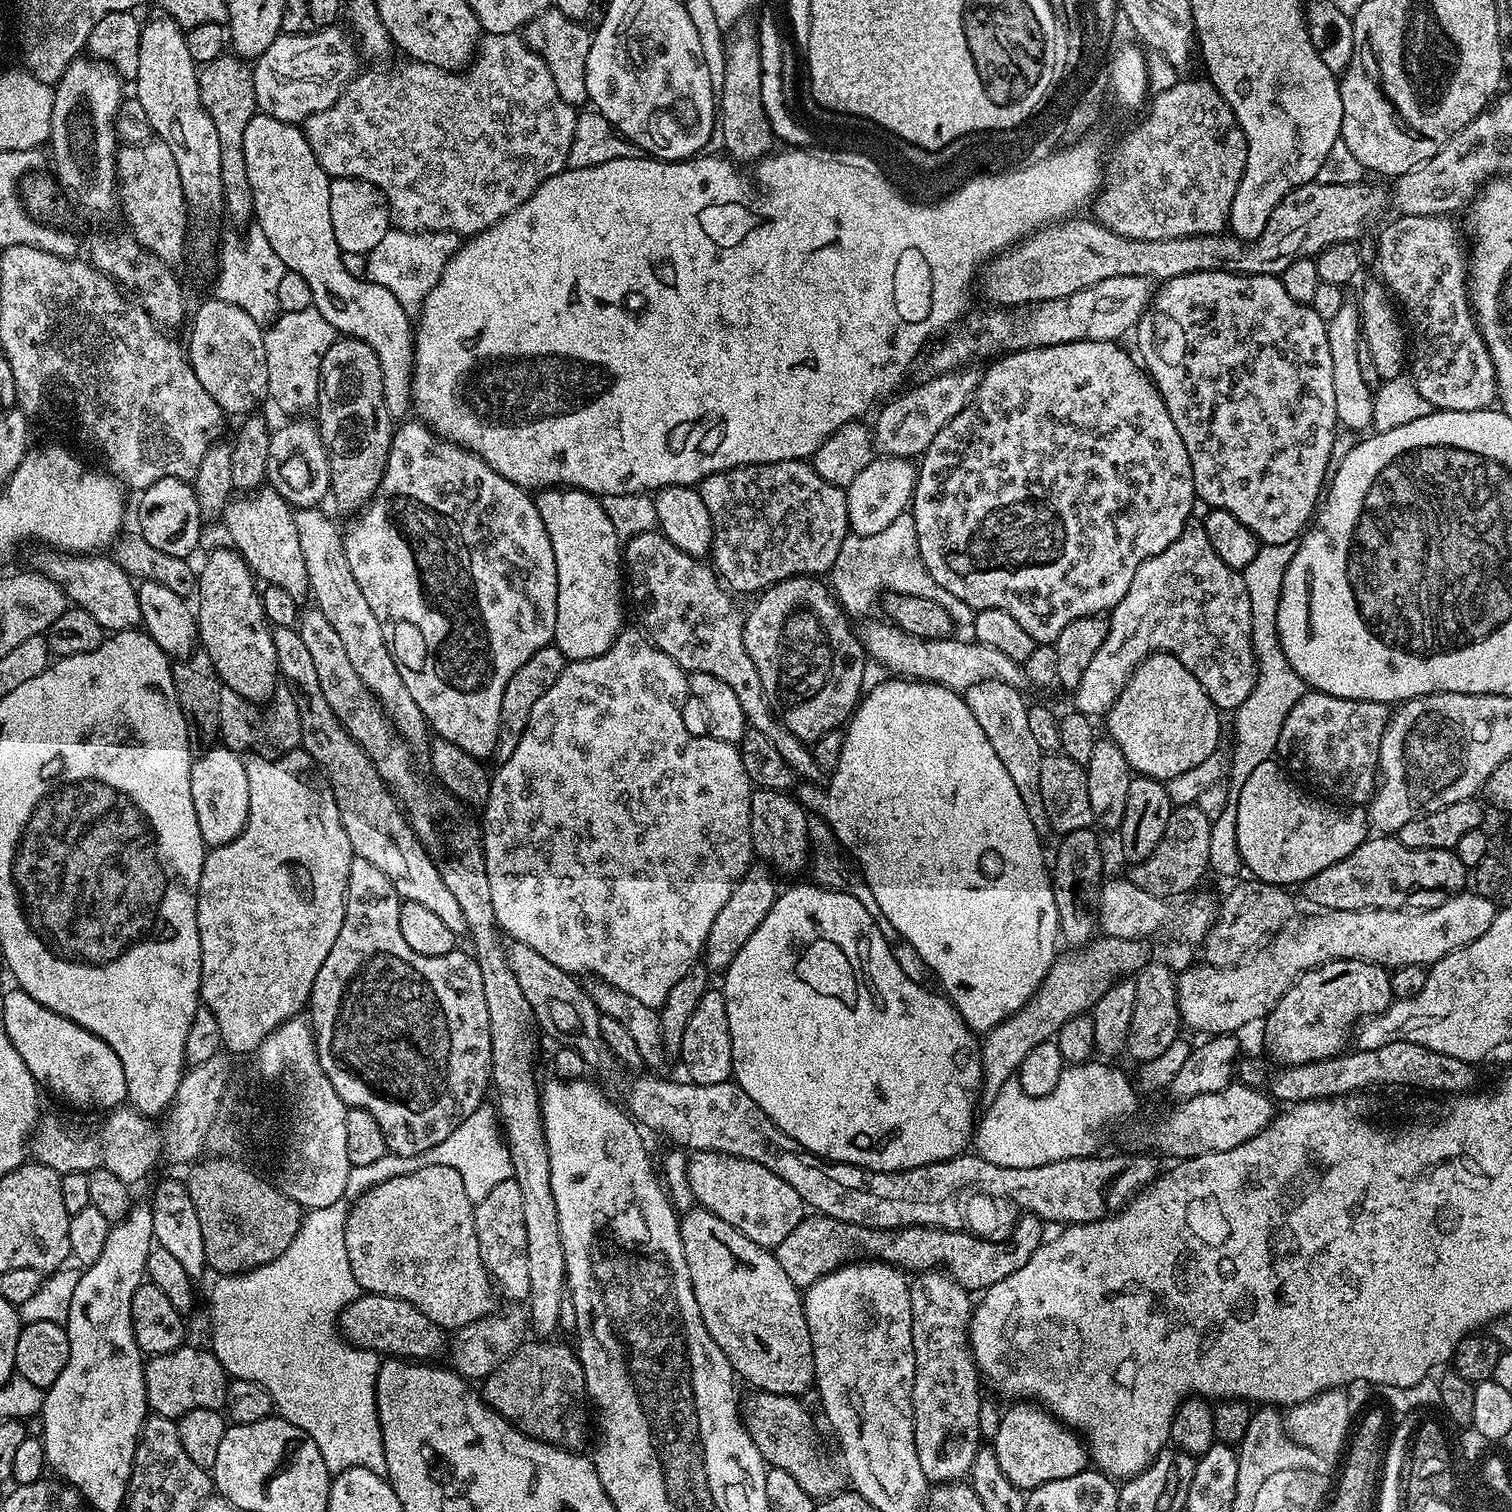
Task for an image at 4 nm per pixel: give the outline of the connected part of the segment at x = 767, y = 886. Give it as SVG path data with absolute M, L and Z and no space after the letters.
M756 862L746 870L744 877L734 886L734 894L730 894L726 906L722 906L722 910L718 910L718 918L714 918L714 926L710 926L710 934L704 943L702 960L709 973L727 972L730 962L736 957L738 950L742 950L742 946L746 946L746 938L750 938L750 934L754 934L754 930L758 930L762 918L766 918L770 906L774 906L778 895L775 878L777 879L773 869L763 862Z

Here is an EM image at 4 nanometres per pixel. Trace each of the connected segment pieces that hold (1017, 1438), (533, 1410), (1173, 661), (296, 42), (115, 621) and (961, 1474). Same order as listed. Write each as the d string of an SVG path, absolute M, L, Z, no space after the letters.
M1012 1402L996 1428L996 1441L991 1448L996 1452L1002 1474L1018 1489L1031 1490L1058 1478L1074 1478L1074 1474L1089 1467L1087 1447L1077 1433L1060 1423L1051 1412L1032 1402Z
M536 1338L533 1341L533 1344L521 1344L518 1350L514 1350L514 1354L510 1354L510 1358L503 1360L489 1376L484 1377L482 1398L522 1434L541 1440L543 1444L552 1444L555 1448L583 1449L584 1435L588 1432L590 1408L586 1403L588 1387L584 1385L584 1371L577 1349L571 1343L559 1344L559 1339L556 1338Z
M1153 652L1132 672L1122 694L1106 714L1106 736L1116 743L1118 750L1122 750L1133 773L1167 782L1178 774L1186 774L1186 770L1198 766L1198 762L1206 762L1210 754L1218 751L1221 747L1220 716L1221 709L1216 707L1206 690L1202 690L1198 678L1194 678L1194 674L1190 674L1190 670L1186 670L1186 666L1178 662L1178 658L1174 658L1169 652Z
M340 26L323 28L321 32L281 34L251 65L257 109L294 125L328 110L357 75L356 54L353 37Z
M40 550L36 556L35 571L41 573L46 578L50 578L54 583L60 586L60 589L67 594L69 601L75 607L86 610L86 614L94 617L94 622L104 628L105 633L126 632L136 630L141 627L140 607L138 606L138 594L136 593L137 585L133 577L122 570L116 561L104 554L73 554L60 550Z
M943 1270L915 1273L911 1277L908 1289L912 1307L912 1337L914 1338L914 1358L916 1359L916 1373L912 1383L912 1421L914 1422L914 1446L918 1450L918 1463L922 1465L922 1474L926 1474L926 1478L933 1485L960 1482L971 1473L974 1454L982 1447L982 1440L980 1440L980 1384L982 1388L982 1377L976 1371L976 1360L972 1356L972 1347L968 1345L968 1323L972 1317L974 1300L961 1284L954 1282L954 1278Z

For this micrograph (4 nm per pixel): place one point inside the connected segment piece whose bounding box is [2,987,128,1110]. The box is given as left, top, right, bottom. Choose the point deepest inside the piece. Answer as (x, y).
(78, 1067)

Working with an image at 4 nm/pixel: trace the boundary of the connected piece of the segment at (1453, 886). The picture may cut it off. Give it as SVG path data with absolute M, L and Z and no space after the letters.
M1376 834L1364 840L1342 862L1318 870L1302 885L1304 896L1320 910L1366 910L1367 908L1437 908L1451 896L1465 891L1470 870L1451 848L1402 846L1392 834Z

